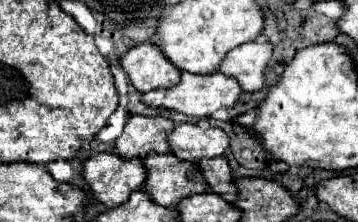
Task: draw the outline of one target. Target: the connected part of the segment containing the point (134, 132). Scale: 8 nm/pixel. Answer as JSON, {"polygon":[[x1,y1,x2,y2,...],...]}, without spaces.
{"polygon":[[131,116,125,124,123,134,115,140,115,154,123,160,131,160,131,158,145,158,149,152,157,152,157,154,165,154,169,152,169,144,165,144,165,136,175,128,175,122,167,120,167,118,149,118,149,116]]}

